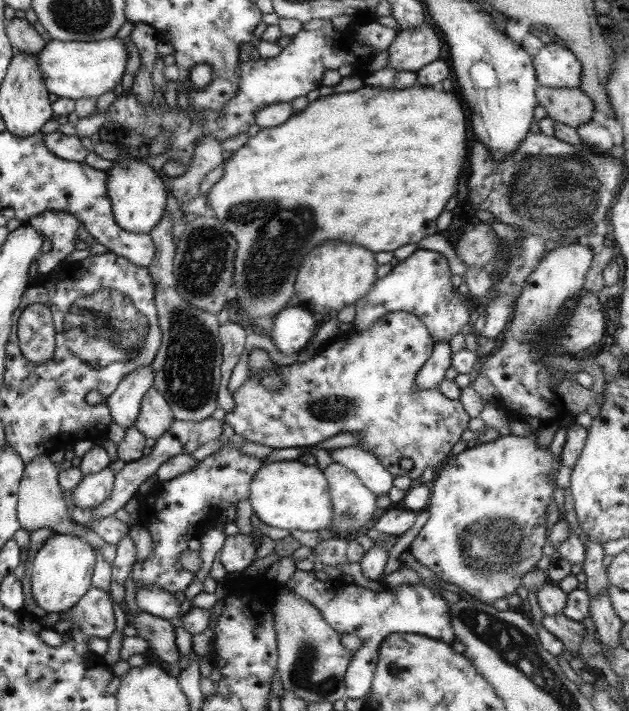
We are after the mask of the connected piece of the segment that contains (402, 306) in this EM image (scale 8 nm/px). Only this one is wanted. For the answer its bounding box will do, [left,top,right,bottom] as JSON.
[351,249,473,344]

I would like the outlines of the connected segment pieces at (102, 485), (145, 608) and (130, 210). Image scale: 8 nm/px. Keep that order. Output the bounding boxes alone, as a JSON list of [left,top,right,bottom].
[[71,467,115,508],[134,586,180,622],[107,150,166,233]]

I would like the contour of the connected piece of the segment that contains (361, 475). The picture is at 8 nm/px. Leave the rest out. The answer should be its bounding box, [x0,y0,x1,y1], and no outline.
[327,446,394,496]

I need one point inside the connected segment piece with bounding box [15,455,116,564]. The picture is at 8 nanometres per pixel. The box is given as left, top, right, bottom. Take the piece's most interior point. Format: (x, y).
(40, 504)

